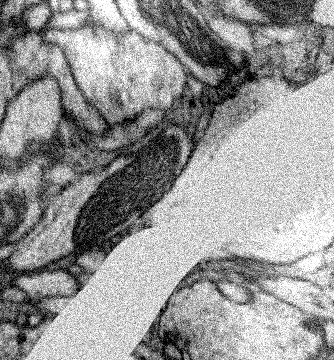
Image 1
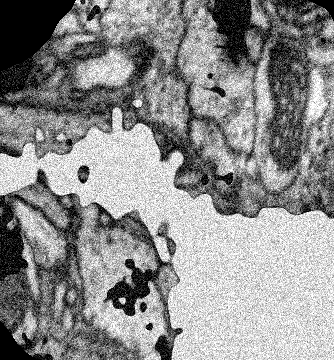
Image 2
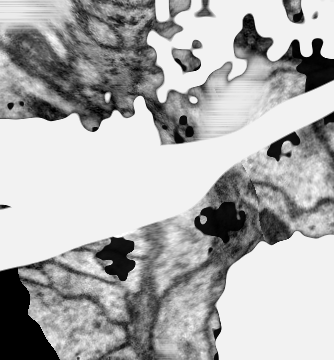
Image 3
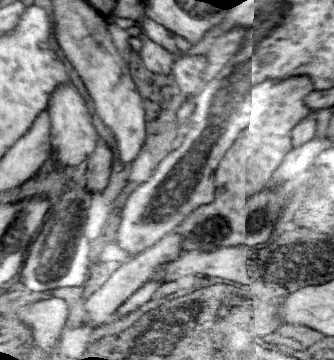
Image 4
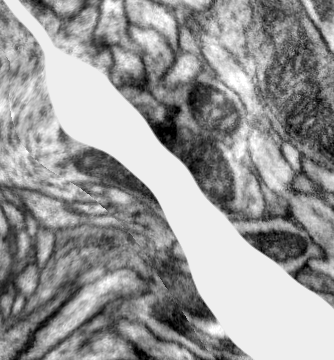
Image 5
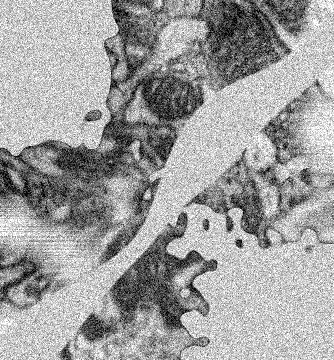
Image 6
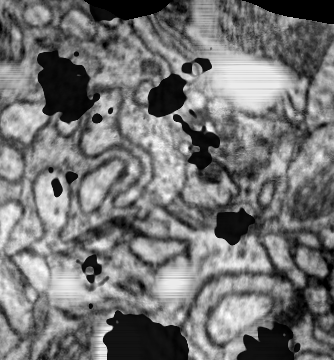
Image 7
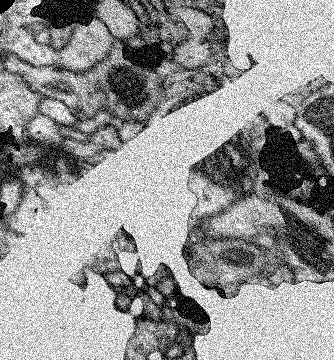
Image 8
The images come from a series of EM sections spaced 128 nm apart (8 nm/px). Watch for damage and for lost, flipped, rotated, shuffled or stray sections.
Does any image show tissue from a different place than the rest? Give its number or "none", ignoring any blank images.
7

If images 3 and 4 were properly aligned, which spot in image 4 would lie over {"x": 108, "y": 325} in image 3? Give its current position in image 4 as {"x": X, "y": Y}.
{"x": 15, "y": 28}

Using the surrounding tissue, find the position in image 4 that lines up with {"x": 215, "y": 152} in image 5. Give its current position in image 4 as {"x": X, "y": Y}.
{"x": 160, "y": 225}

